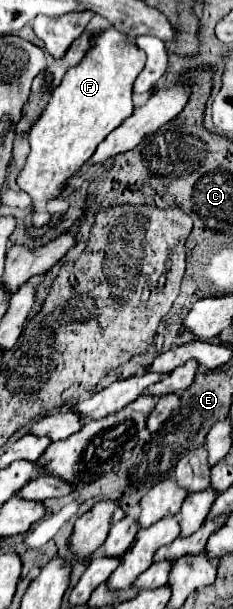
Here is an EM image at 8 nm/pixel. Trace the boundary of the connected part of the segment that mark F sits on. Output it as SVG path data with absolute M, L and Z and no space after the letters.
M113 26L95 34L95 40L91 42L93 46L87 50L87 56L83 56L75 68L65 72L47 108L31 128L31 152L17 184L33 198L33 226L49 222L49 212L45 210L47 200L61 194L65 188L63 184L93 156L97 144L131 116L133 110L133 84L143 70L145 52L129 42L125 32L119 32Z

